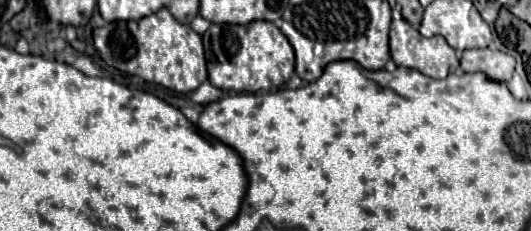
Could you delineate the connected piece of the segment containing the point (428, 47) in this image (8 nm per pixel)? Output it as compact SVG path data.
M402 18L392 20L390 54L396 66L420 70L430 78L446 78L452 68L458 68L456 52L442 36L424 38Z

